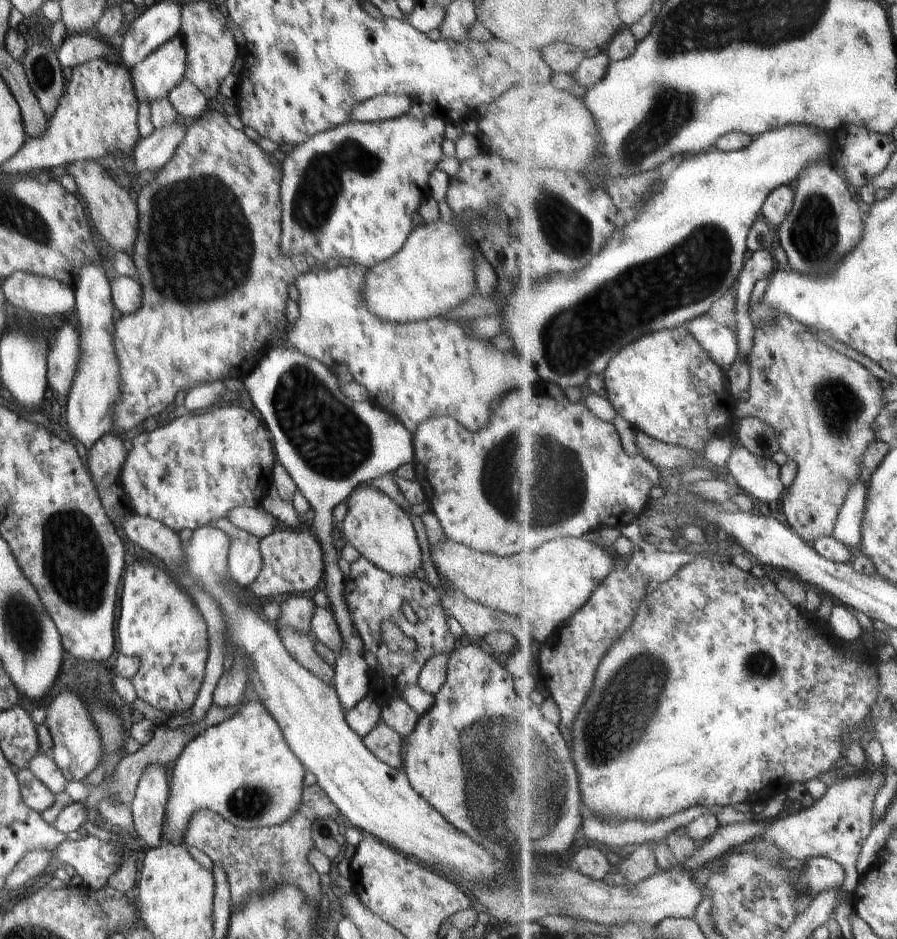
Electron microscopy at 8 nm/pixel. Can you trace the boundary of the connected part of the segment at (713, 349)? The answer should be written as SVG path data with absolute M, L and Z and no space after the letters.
M712 316L692 320L686 326L690 326L694 336L698 336L702 346L710 352L710 356L724 368L724 371L730 372L734 368L738 338L732 329L720 324Z

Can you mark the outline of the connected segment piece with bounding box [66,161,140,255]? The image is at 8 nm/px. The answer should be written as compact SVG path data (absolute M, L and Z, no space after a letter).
M96 161L74 162L74 164L66 166L66 174L74 178L78 192L86 200L88 210L90 211L88 214L90 214L94 228L104 236L104 240L112 248L131 255L134 242L136 242L136 236L138 236L138 226L140 226L136 204L130 200L128 192L122 190L108 176L108 170L104 170L98 164L100 163Z

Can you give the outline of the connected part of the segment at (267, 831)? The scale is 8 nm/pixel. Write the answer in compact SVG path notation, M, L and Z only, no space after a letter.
M318 784L306 786L302 790L302 800L298 810L282 824L272 827L259 827L256 829L236 828L234 824L222 819L222 816L210 810L198 810L188 824L188 832L184 834L187 845L200 849L210 858L218 868L226 874L231 892L231 906L234 912L242 910L254 896L266 896L282 884L290 884L302 892L306 904L320 908L322 900L319 875L308 862L308 852L315 848L310 828L318 818L332 818L334 821L342 814L330 802L330 798L322 791Z

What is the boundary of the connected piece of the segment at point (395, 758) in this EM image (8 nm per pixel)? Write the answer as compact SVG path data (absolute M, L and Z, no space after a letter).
M380 720L374 730L366 737L362 738L366 748L376 754L379 760L394 769L403 769L403 760L401 758L402 738L396 730L393 730Z

